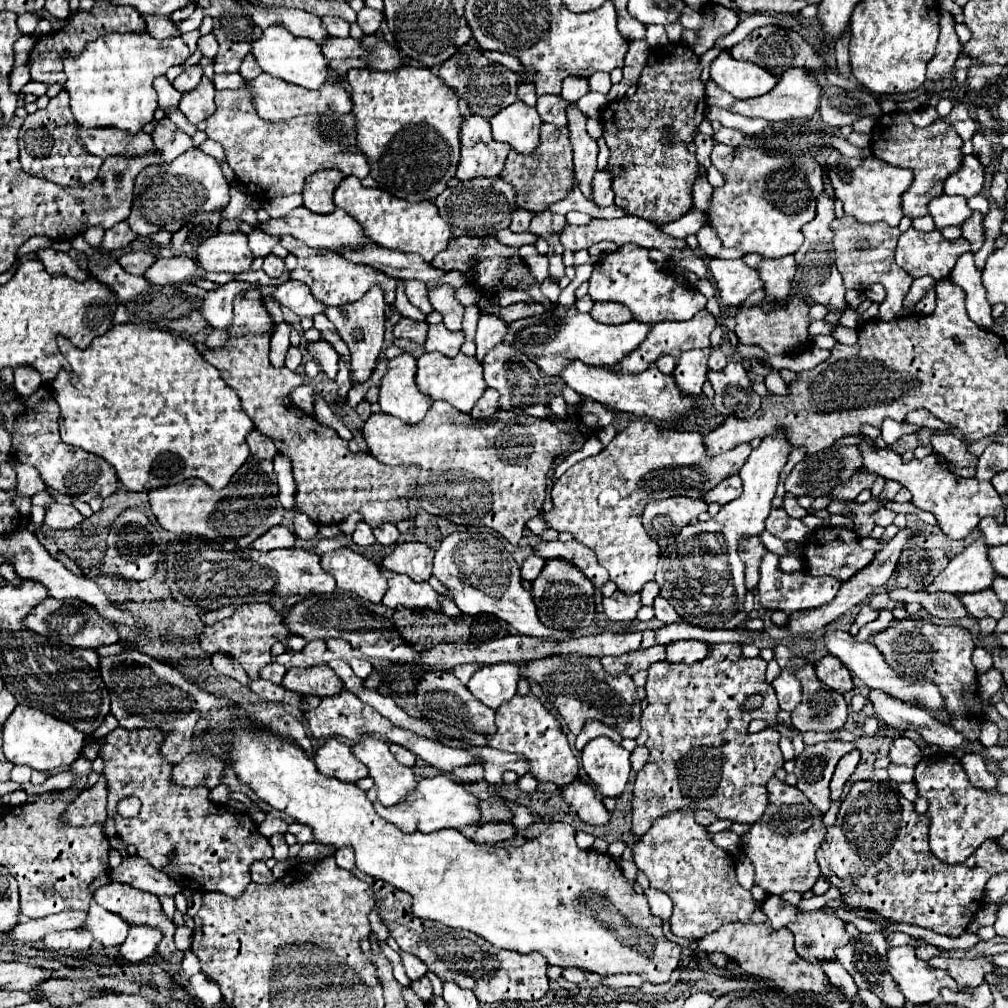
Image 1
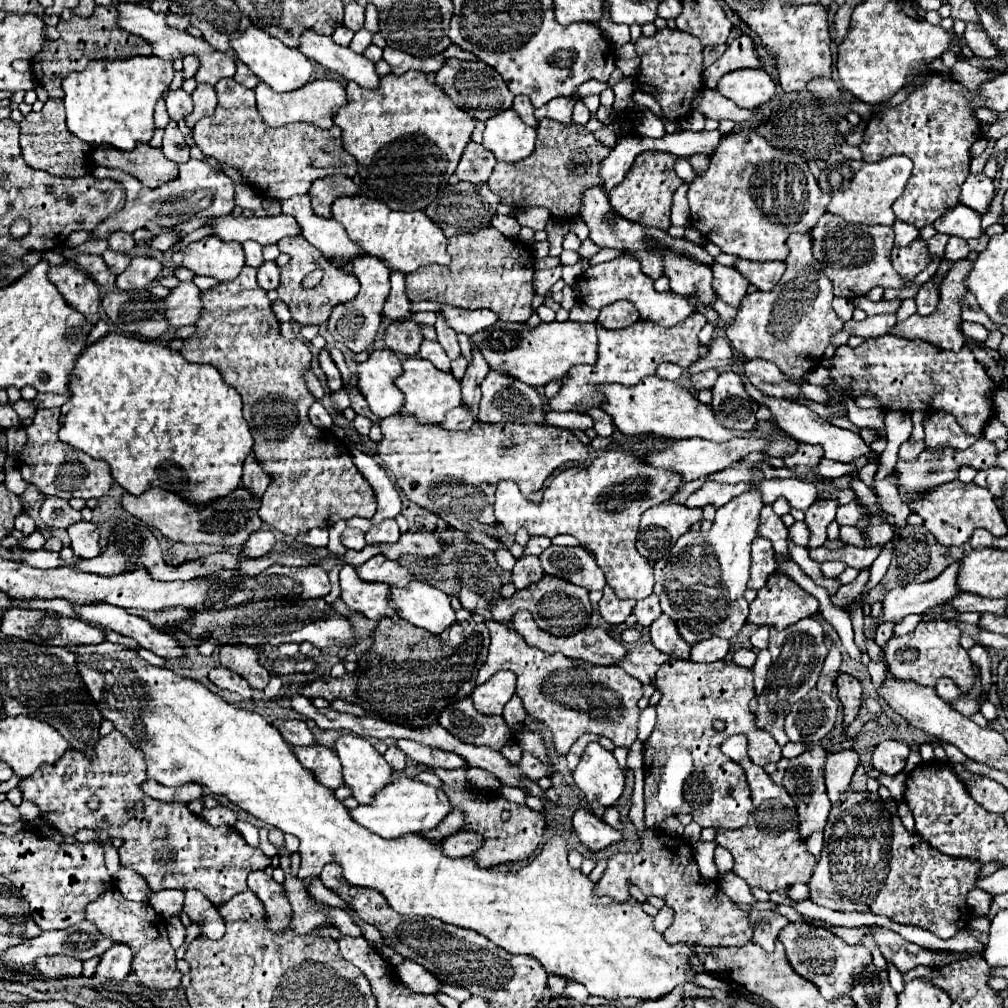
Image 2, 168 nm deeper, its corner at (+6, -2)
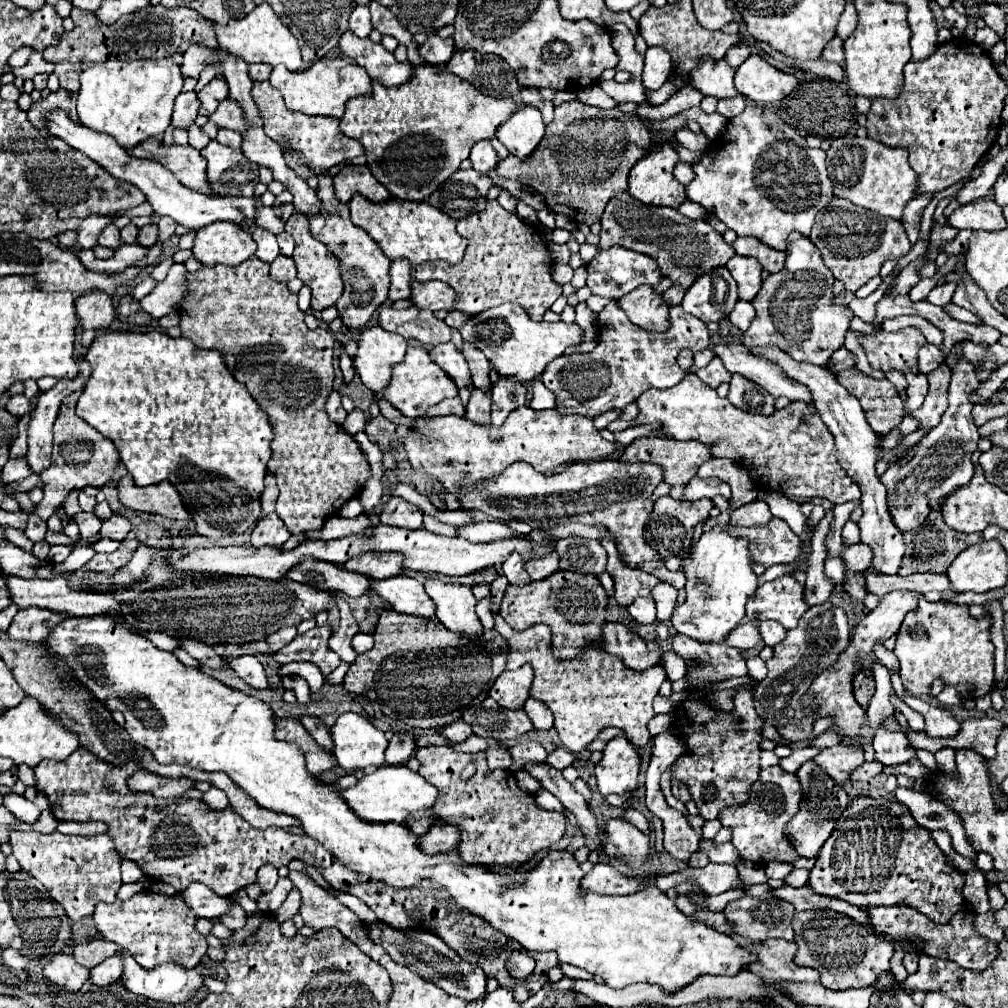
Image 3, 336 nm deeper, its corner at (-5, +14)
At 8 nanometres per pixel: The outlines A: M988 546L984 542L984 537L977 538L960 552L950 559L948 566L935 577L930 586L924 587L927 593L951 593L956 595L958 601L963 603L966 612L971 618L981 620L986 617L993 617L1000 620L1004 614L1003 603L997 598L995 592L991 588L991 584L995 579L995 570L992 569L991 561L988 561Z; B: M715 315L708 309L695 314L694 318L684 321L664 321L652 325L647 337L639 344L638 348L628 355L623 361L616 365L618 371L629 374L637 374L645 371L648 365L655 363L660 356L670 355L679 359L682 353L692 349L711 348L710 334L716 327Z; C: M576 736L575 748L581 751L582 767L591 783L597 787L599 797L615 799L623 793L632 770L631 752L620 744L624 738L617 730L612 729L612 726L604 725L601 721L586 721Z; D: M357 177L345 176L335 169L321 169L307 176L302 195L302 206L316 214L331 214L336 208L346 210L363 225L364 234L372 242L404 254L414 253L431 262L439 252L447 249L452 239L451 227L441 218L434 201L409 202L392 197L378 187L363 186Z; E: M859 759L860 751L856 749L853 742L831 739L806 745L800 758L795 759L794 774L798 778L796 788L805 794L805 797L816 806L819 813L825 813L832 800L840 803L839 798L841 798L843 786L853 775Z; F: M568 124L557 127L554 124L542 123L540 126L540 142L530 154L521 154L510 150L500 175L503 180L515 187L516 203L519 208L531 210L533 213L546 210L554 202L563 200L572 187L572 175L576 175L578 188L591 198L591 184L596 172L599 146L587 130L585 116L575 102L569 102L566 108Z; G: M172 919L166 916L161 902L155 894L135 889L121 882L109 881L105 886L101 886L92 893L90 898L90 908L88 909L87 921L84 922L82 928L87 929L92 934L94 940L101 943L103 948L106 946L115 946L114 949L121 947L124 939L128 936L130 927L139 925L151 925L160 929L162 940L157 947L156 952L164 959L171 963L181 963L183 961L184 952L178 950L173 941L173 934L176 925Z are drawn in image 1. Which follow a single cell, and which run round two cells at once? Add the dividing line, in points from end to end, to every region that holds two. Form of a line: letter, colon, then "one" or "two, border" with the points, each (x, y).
A: two, border (990, 587), (974, 592), (959, 592), (955, 594)
B: one
C: two, border (619, 743), (607, 736), (598, 735), (591, 739), (582, 748), (582, 751)
D: two, border (345, 176), (334, 189), (332, 202), (336, 207)
E: two, border (855, 749), (851, 749), (834, 766), (829, 782), (829, 796), (832, 799)
F: two, border (567, 127), (571, 150), (574, 172)
G: two, border (92, 895), (95, 901), (104, 909), (114, 911), (130, 926)

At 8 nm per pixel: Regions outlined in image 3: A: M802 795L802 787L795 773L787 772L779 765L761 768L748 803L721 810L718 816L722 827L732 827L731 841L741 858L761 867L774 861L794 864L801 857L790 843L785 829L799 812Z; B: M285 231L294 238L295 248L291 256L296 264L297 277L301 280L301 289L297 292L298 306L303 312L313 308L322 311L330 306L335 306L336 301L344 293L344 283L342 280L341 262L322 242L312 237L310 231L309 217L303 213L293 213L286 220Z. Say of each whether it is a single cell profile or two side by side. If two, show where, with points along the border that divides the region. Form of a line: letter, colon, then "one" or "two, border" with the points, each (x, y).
A: one
B: two, border (302, 284), (307, 285), (311, 291), (311, 307)

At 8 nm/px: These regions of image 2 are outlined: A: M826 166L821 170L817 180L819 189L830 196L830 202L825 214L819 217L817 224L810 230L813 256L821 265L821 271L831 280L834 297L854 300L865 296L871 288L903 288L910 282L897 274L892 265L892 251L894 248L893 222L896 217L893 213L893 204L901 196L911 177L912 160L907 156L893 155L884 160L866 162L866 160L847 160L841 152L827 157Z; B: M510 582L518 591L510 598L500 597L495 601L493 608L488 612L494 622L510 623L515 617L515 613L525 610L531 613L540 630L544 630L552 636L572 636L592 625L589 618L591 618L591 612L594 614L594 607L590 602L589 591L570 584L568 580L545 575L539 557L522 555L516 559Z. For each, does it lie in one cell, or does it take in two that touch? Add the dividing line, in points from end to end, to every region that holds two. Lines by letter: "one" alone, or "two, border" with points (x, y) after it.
A: two, border (825, 211), (835, 213), (849, 222), (891, 226)
B: two, border (544, 575), (531, 585), (518, 590)

